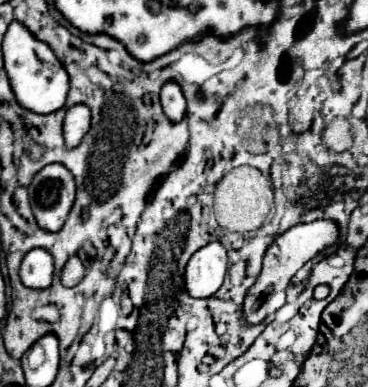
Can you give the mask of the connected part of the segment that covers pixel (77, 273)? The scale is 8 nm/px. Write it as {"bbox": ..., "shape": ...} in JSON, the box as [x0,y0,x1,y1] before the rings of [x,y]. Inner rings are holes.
{"bbox":[60,256,86,286],"shape":[[[70,256],[66,266],[62,268],[62,274],[60,274],[60,280],[64,286],[76,286],[86,274],[86,268],[82,264],[82,260],[78,256]]]}

